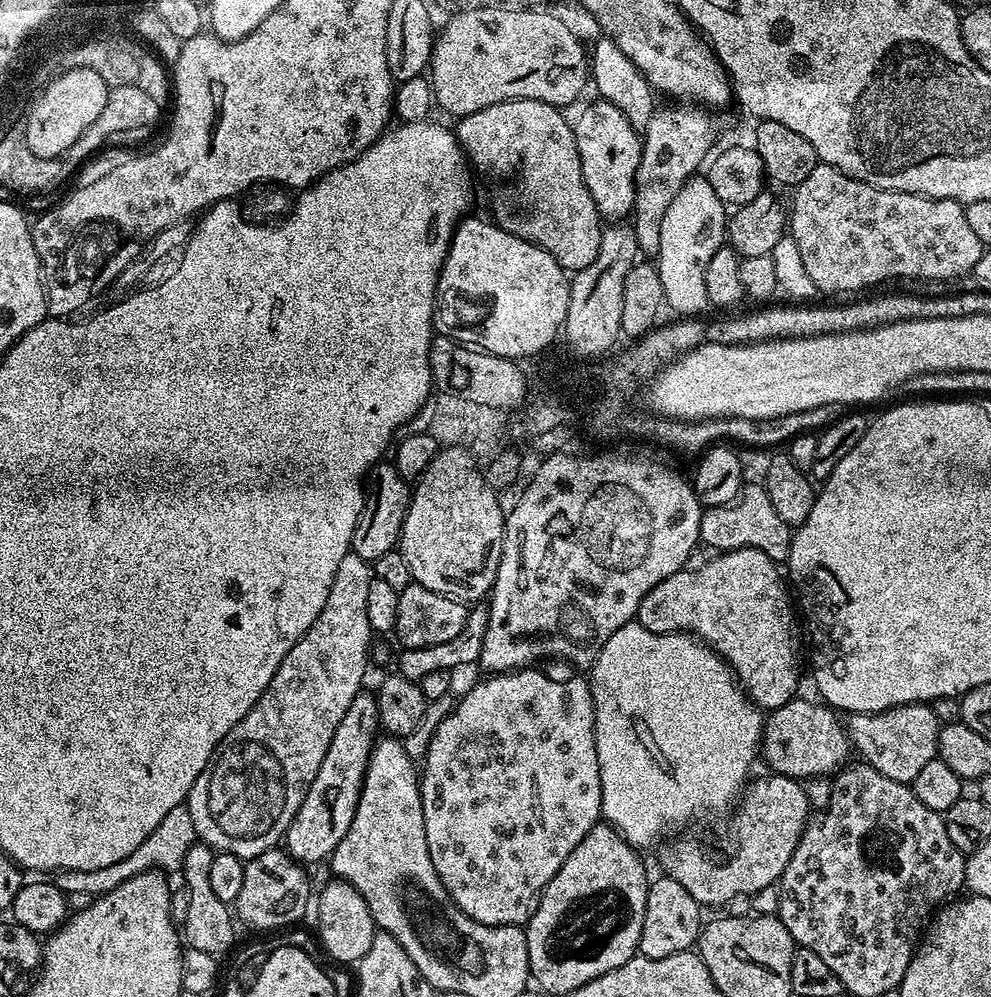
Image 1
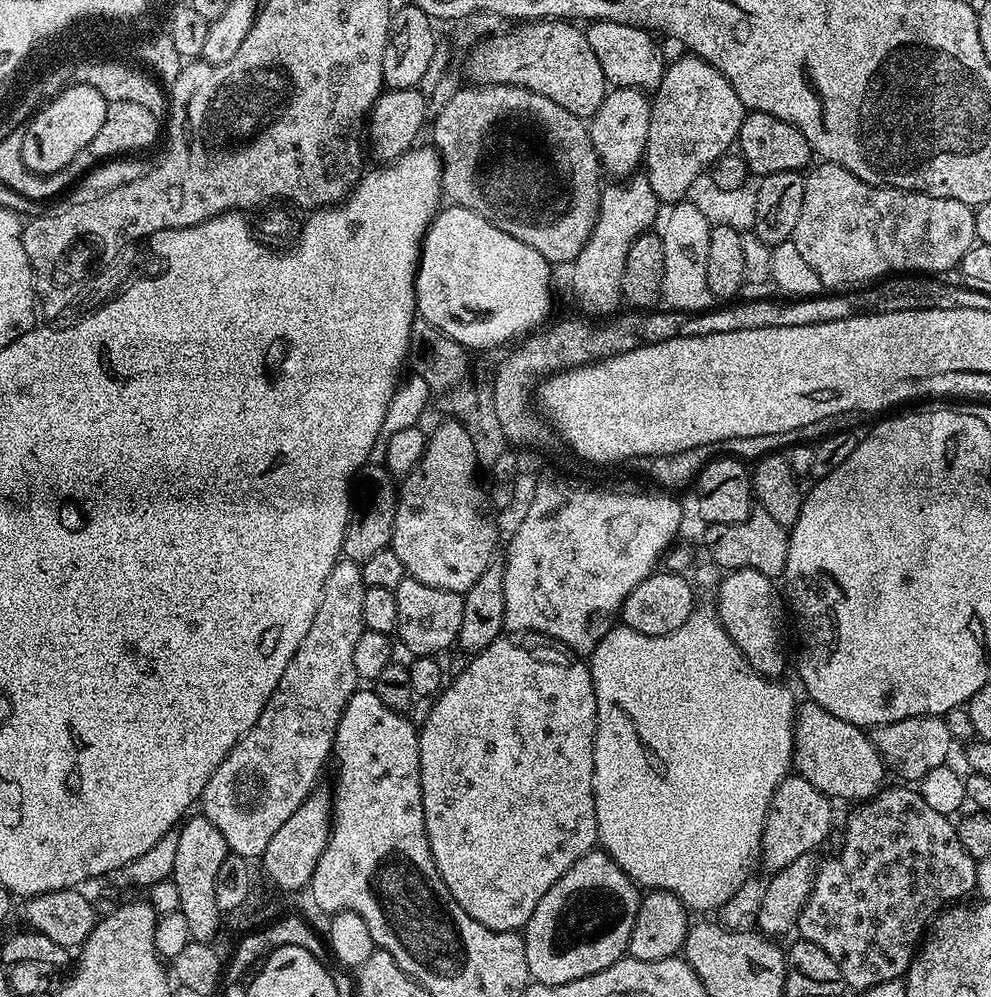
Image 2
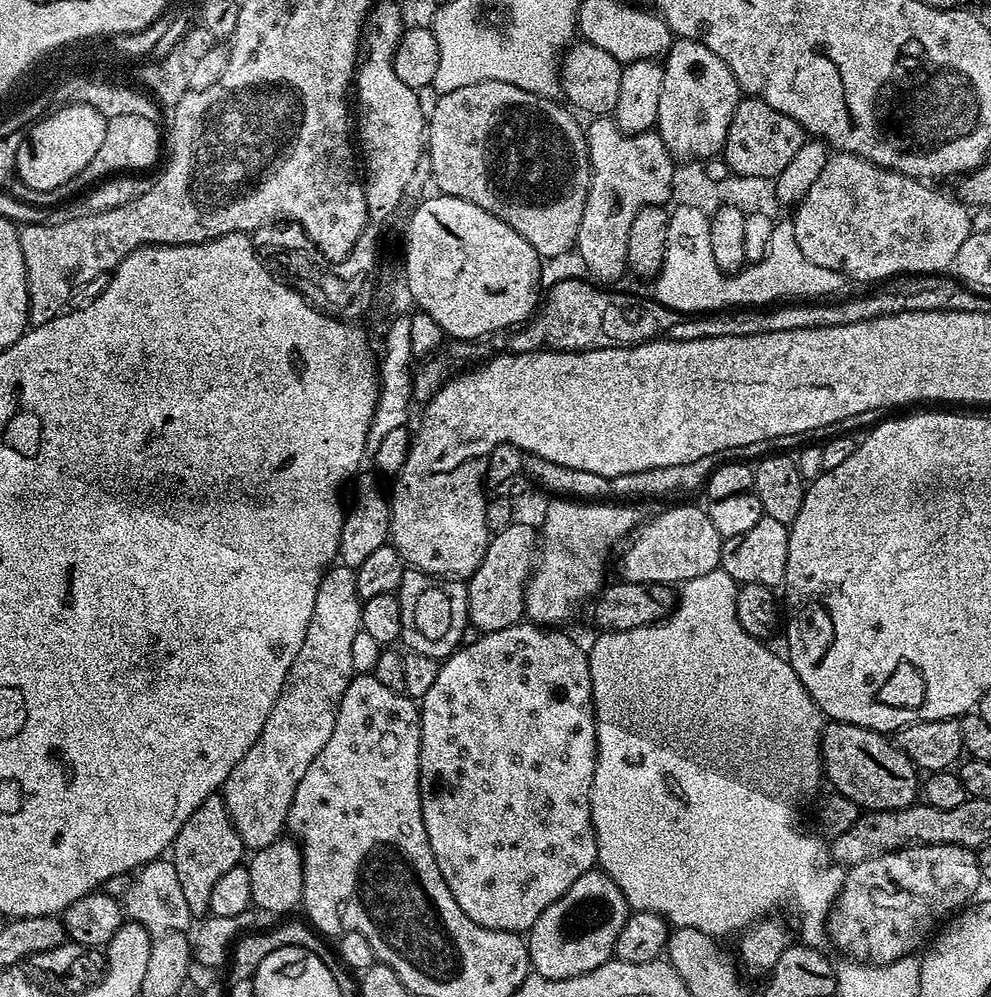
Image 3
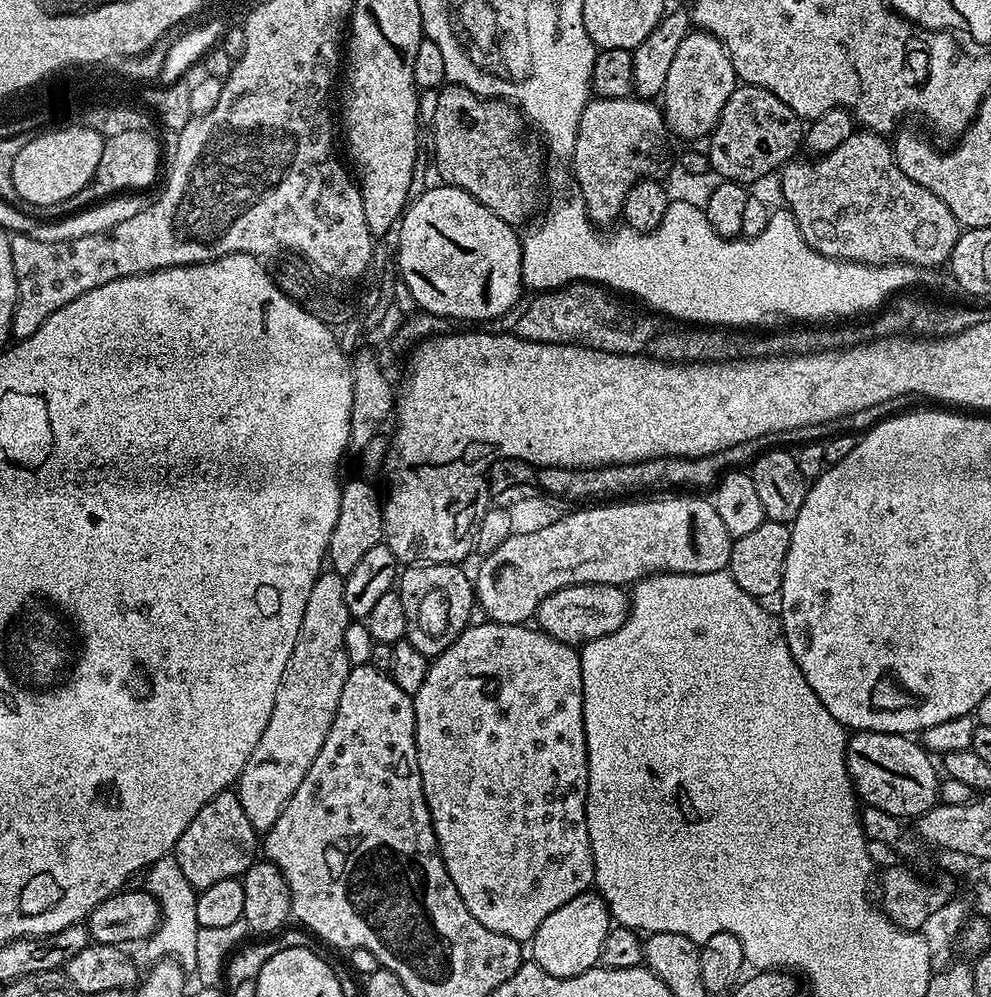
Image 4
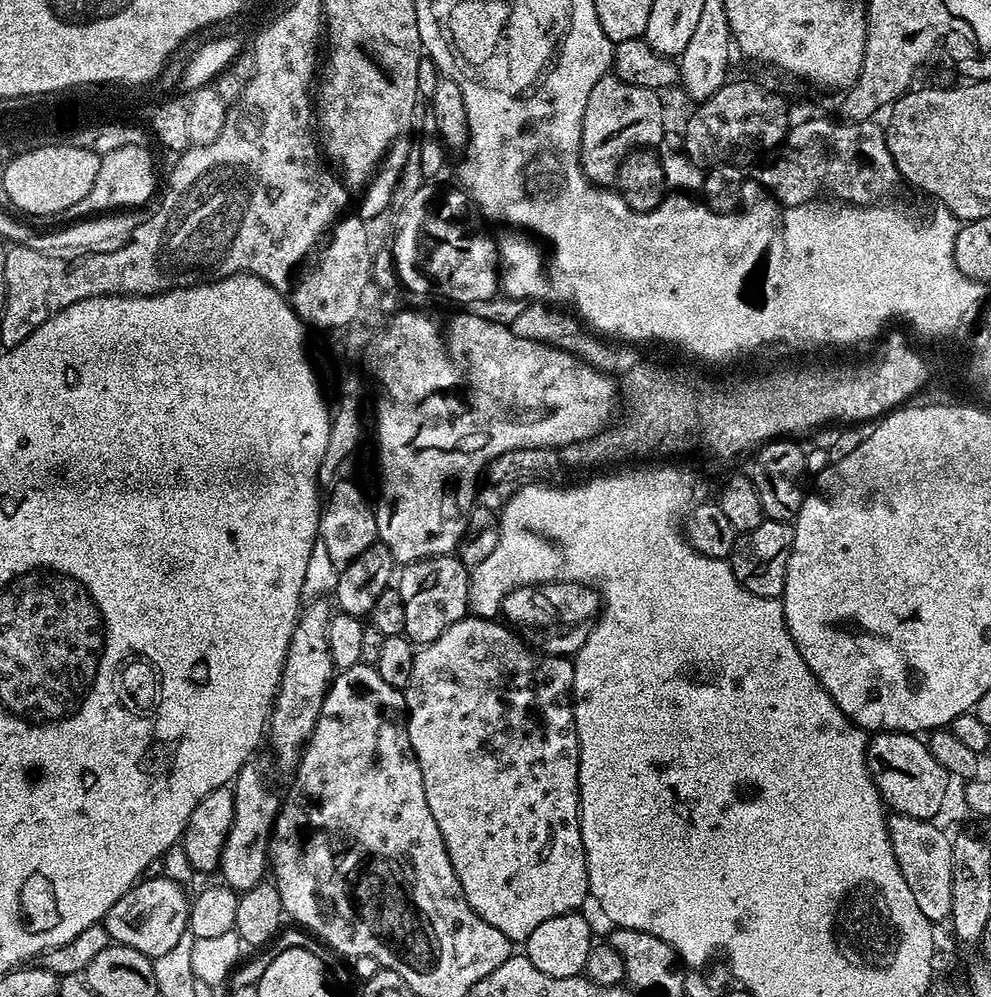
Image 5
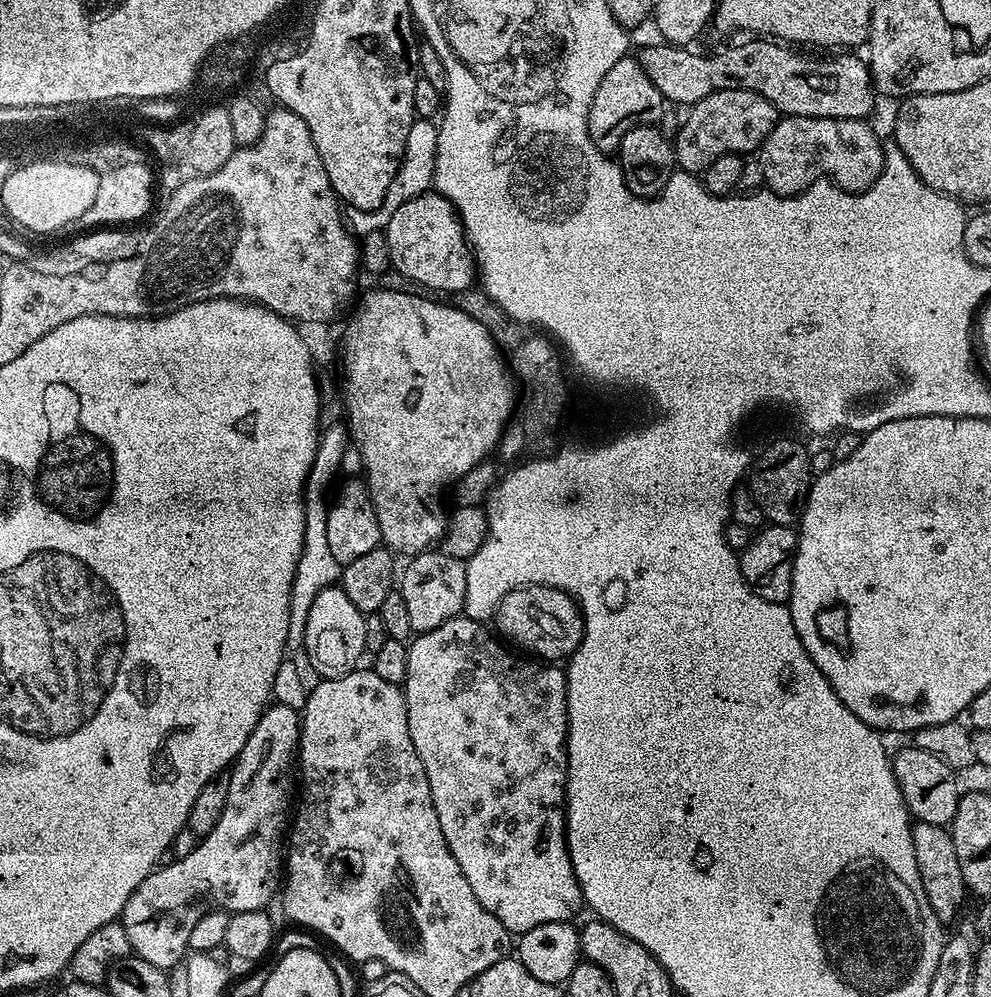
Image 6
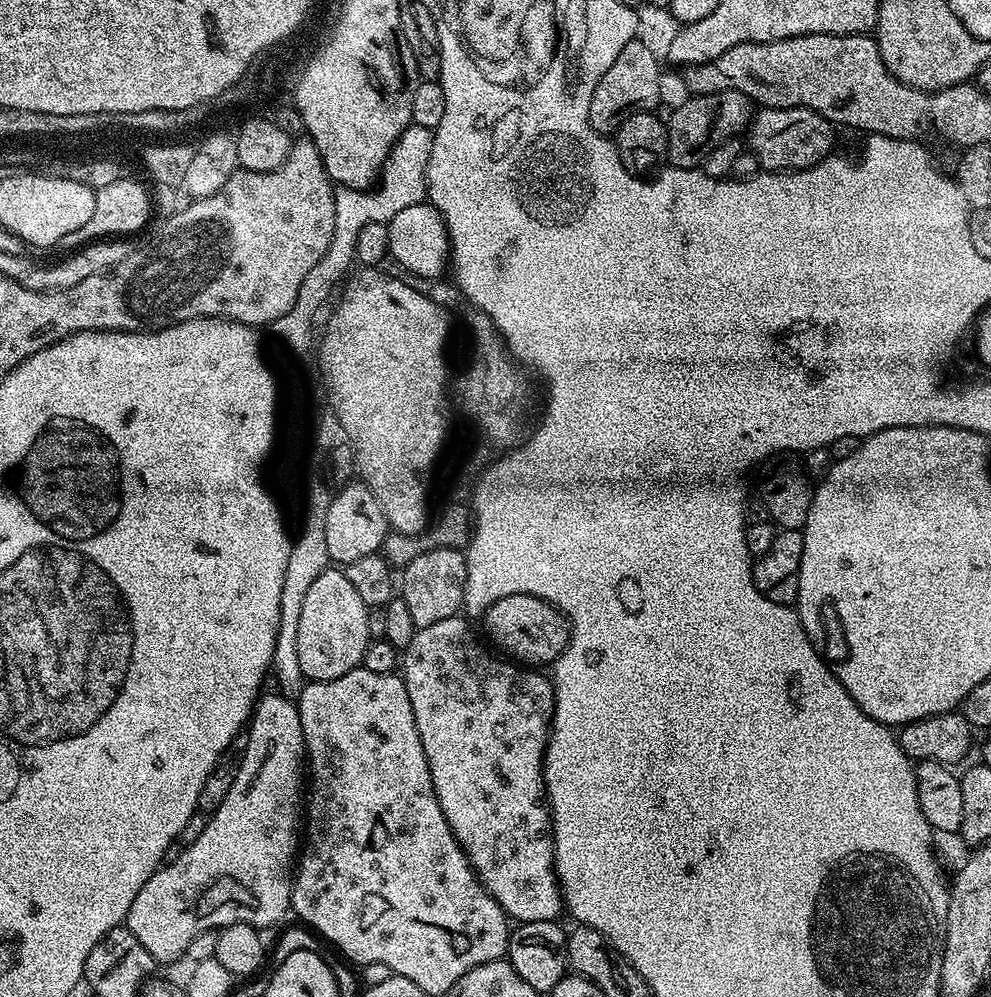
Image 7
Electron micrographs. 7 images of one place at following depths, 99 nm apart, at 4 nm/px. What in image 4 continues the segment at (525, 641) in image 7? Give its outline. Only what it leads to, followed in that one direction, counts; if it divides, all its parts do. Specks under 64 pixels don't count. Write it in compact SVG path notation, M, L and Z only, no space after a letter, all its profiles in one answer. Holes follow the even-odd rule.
M571 584L552 592L536 607L534 624L563 644L583 645L589 640L609 636L623 626L632 611L629 593L618 584Z

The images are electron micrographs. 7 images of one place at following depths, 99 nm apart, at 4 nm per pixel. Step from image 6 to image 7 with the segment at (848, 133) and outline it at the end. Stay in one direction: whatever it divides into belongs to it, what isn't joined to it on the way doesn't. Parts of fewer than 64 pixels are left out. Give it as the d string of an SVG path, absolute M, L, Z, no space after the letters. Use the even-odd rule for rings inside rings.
M761 107L753 115L746 140L751 152L758 158L761 169L769 172L795 172L801 168L814 166L820 160L833 155L835 131L837 132L837 129L832 121L809 108Z

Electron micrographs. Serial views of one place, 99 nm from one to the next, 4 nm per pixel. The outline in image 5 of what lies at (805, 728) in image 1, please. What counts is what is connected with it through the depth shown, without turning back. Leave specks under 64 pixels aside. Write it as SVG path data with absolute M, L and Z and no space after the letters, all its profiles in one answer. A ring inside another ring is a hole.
M877 732L868 742L868 769L874 786L885 805L892 812L901 812L919 820L937 819L948 796L950 777L947 770L938 766L927 743L911 732Z

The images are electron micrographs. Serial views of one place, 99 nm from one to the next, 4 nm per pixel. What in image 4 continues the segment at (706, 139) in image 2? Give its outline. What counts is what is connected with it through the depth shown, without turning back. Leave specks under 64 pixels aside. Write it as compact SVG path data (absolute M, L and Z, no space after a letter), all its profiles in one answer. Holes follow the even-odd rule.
M700 29L690 30L686 38L682 40L681 45L678 46L677 53L674 54L673 64L670 66L670 71L664 83L662 111L667 129L671 133L673 131L676 135L688 140L707 137L714 125L717 124L722 107L726 104L726 99L737 86L738 81L732 59L730 59L720 40L716 36L710 35L709 32L703 32Z

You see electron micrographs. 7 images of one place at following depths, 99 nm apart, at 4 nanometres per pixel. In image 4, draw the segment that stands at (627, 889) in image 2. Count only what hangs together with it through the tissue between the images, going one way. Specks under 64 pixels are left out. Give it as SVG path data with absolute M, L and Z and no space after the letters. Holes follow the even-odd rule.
M589 890L578 894L578 898L570 898L566 906L554 910L554 914L549 914L542 921L542 926L538 926L530 941L531 959L539 968L546 970L548 976L556 976L559 980L582 974L599 965L602 942L606 942L609 927L608 903L599 892Z

